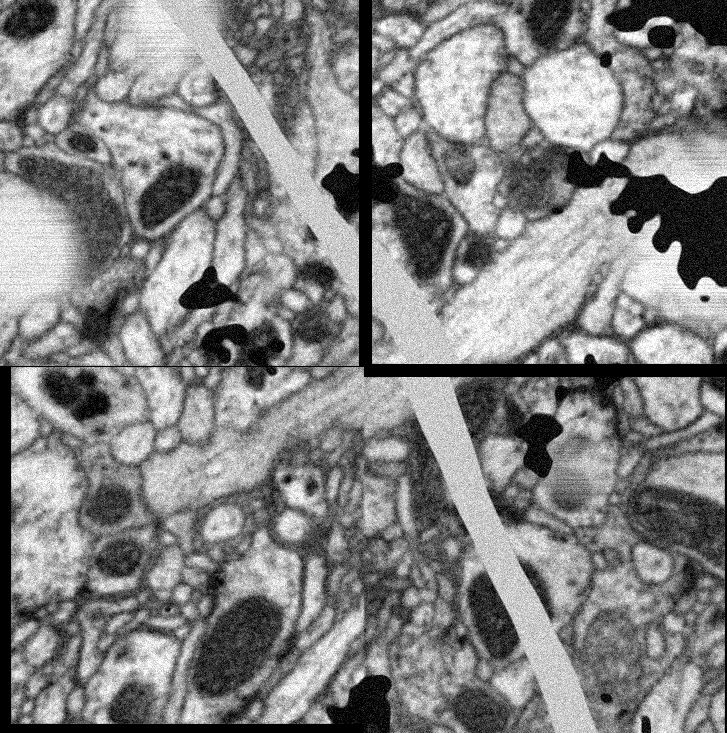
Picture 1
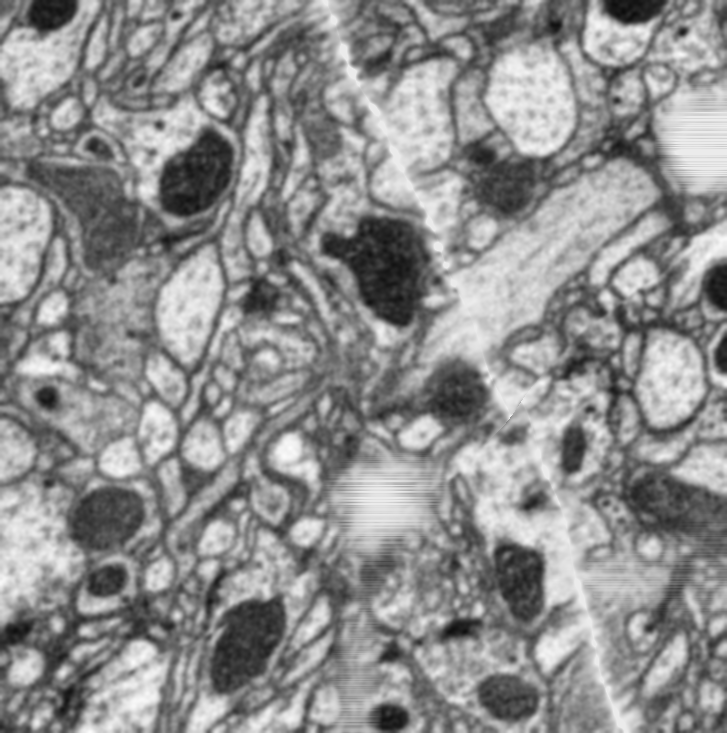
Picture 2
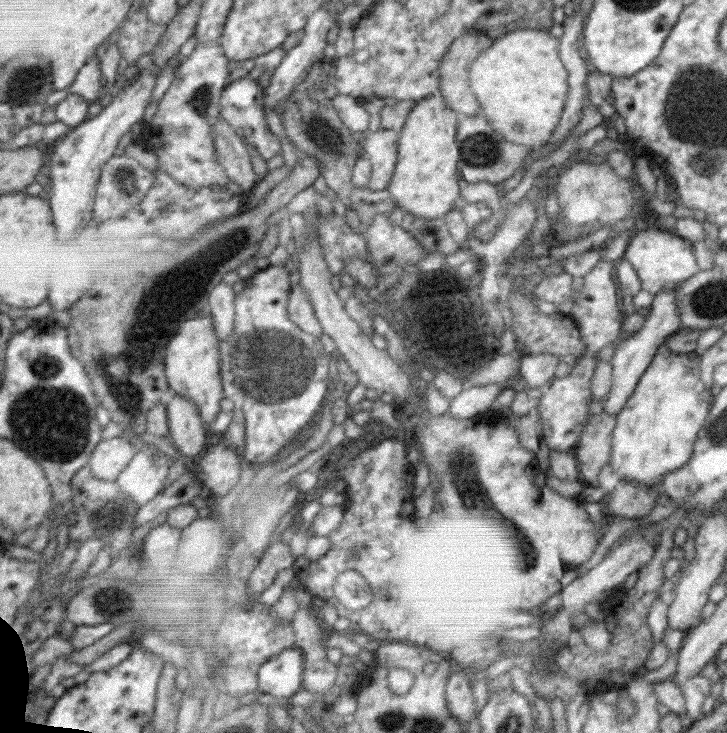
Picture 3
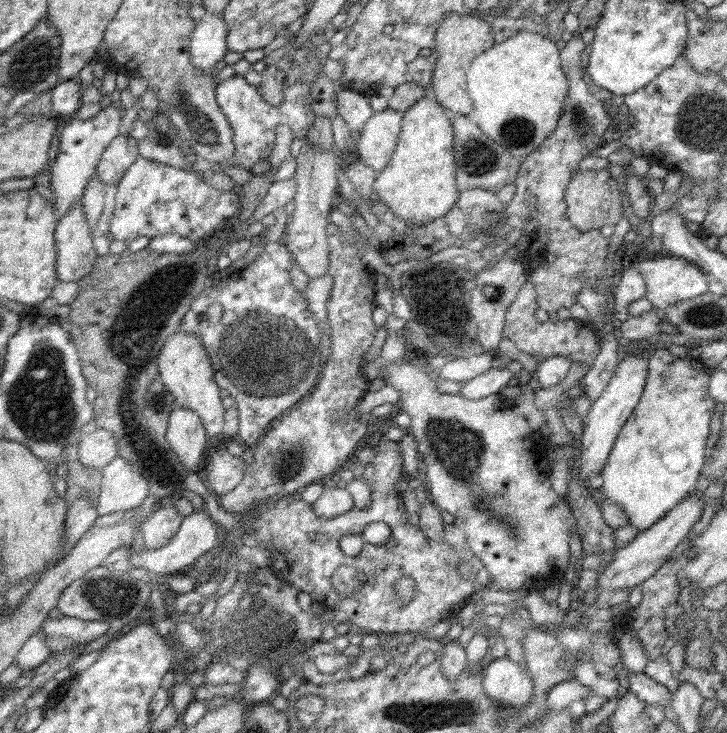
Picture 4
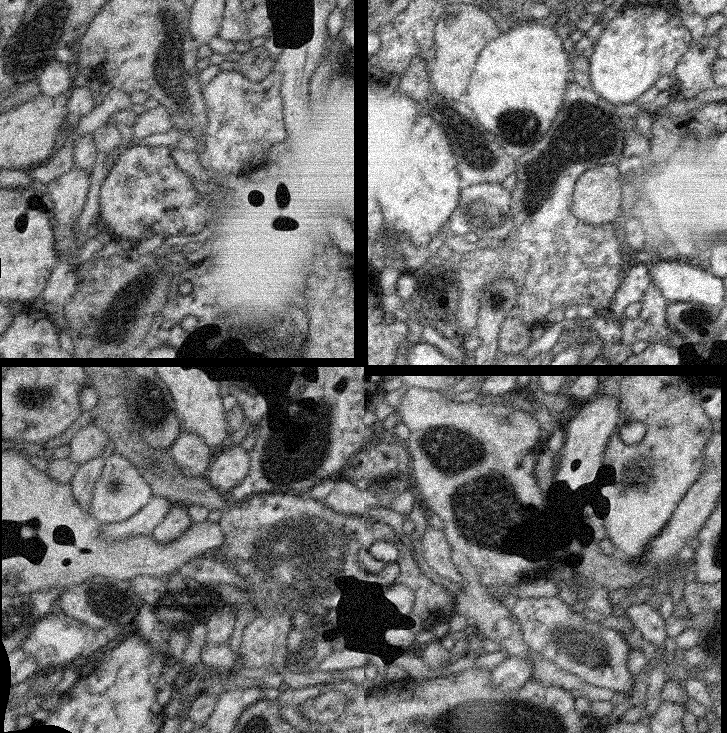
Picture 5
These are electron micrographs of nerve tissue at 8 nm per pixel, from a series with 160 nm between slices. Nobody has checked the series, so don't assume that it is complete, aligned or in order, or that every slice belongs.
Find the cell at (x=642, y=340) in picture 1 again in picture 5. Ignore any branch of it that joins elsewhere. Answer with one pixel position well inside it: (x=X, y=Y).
(x=640, y=483)

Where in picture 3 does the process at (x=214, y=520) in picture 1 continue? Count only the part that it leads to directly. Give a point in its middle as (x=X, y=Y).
(x=200, y=548)

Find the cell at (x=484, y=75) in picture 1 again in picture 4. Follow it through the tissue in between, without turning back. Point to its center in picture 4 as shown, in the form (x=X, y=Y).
(x=418, y=183)

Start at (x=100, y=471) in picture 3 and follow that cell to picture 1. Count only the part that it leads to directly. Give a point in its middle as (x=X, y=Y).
(x=138, y=443)

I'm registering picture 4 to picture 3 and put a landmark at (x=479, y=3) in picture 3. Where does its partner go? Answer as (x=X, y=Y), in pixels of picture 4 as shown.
(x=481, y=13)

